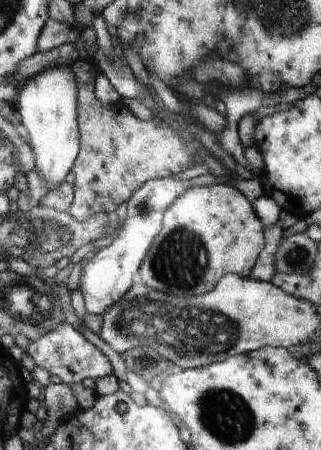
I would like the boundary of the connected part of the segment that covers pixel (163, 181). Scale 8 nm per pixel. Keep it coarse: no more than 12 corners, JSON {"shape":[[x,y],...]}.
{"shape":[[149,180],[128,201],[111,245],[83,267],[89,316],[132,288],[164,213],[189,180]]}

